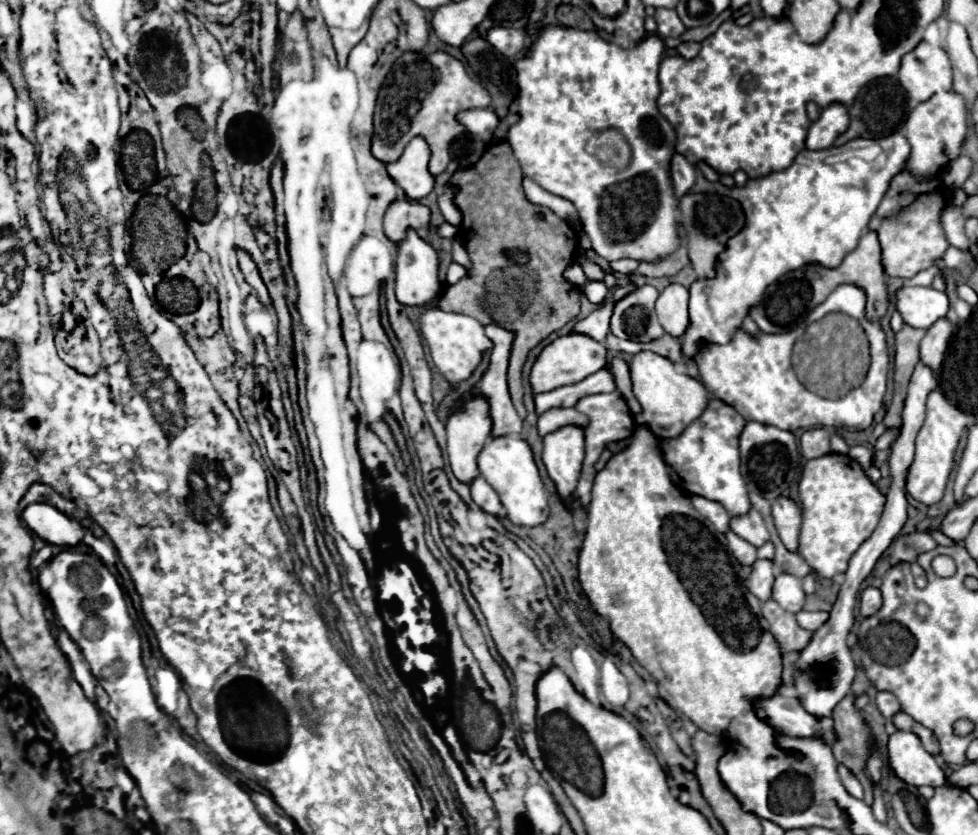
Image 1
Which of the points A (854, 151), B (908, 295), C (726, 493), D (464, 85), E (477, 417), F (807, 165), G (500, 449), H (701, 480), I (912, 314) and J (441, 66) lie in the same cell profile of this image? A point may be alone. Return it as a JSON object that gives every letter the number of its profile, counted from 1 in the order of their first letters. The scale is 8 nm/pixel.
{"A":1,"B":2,"C":3,"D":4,"E":5,"F":1,"G":6,"H":3,"I":2,"J":4}

